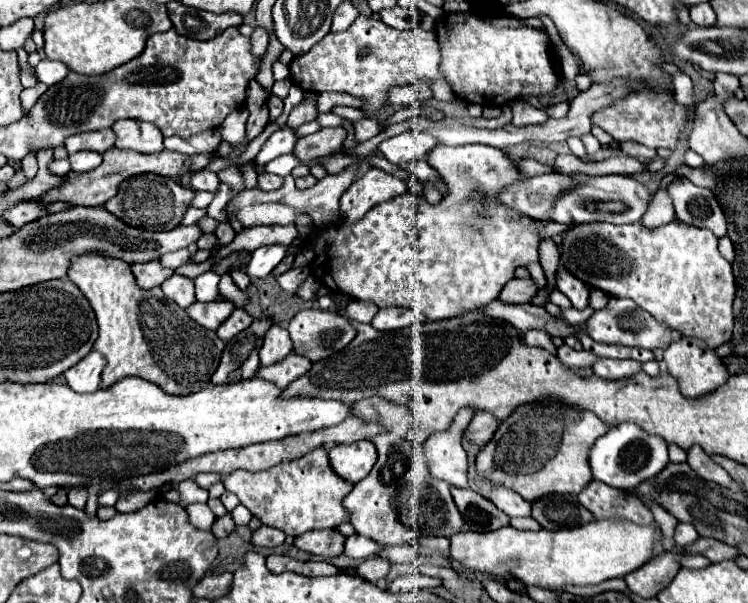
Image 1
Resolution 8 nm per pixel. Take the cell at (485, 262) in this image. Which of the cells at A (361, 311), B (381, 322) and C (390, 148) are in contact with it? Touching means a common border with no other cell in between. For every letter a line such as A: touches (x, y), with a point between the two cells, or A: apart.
A: touches (367, 301)
B: touches (406, 307)
C: touches (430, 150)

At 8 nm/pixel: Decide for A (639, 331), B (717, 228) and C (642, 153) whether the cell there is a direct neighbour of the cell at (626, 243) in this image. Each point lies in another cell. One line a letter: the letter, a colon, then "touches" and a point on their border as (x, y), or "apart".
A: touches (647, 312)
B: touches (698, 227)
C: apart

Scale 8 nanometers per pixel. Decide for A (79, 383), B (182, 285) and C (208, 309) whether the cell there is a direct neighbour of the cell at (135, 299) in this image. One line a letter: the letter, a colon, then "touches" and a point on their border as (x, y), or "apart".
A: touches (105, 365)
B: touches (170, 299)
C: touches (197, 322)

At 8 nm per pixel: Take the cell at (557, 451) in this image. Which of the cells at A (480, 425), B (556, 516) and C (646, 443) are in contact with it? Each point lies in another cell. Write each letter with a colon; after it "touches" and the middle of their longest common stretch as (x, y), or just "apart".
A: touches (493, 434)
B: touches (553, 493)
C: touches (591, 448)

